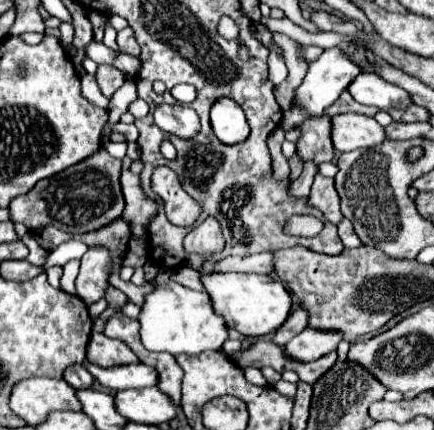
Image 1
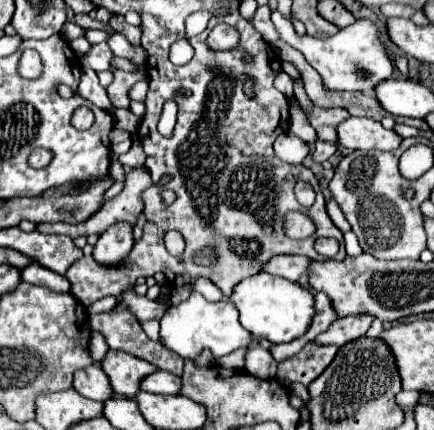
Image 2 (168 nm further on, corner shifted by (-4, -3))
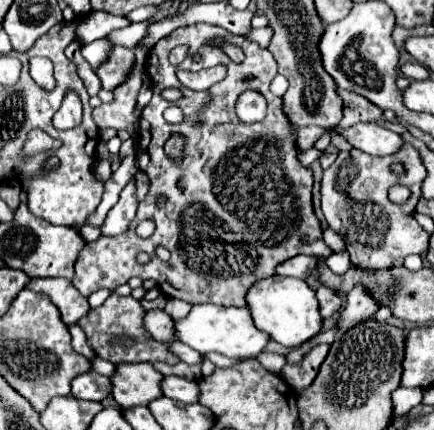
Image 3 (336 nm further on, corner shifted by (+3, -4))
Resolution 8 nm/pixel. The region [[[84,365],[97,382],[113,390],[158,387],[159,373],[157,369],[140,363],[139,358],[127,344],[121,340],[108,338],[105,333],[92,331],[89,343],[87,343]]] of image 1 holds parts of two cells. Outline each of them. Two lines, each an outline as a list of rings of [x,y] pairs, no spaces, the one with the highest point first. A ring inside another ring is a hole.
[[[92,331],[86,348],[86,359],[101,368],[139,364],[131,348],[121,340],[108,338],[105,333]]]
[[[85,359],[84,365],[97,382],[113,390],[158,387],[159,373],[155,367],[147,366],[147,364],[139,363],[114,366],[114,368],[101,368]]]

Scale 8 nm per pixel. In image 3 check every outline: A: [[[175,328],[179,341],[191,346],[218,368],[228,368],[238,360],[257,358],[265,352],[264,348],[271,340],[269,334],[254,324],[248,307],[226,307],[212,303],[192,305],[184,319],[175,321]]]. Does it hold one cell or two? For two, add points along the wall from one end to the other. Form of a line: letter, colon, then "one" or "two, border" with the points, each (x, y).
A: two, border (203, 355), (213, 351), (237, 360)

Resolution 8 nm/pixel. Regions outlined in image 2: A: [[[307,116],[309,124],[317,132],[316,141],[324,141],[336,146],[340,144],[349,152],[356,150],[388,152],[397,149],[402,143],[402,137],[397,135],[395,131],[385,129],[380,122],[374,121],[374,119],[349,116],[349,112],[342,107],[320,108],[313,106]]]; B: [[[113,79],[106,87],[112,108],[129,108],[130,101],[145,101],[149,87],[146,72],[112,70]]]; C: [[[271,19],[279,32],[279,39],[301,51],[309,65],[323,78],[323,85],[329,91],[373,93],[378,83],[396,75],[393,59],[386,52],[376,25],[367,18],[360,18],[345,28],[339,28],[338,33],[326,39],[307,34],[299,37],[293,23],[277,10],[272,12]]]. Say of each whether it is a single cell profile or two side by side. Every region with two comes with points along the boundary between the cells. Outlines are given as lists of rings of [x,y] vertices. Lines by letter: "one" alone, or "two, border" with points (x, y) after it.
A: two, border (349, 117), (345, 118), (335, 128), (338, 143)
B: two, border (146, 79), (139, 80), (128, 91), (127, 97), (130, 100)
C: one

